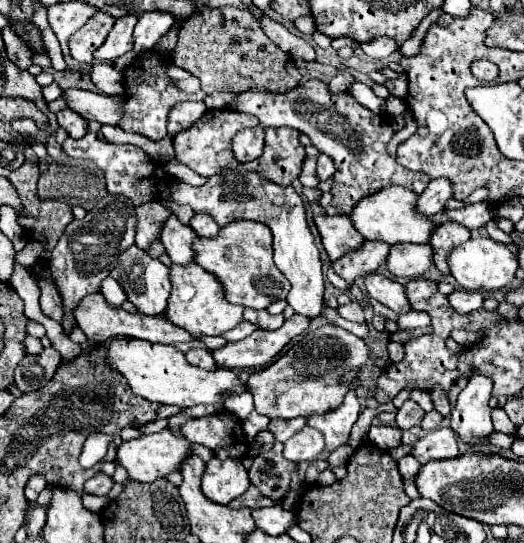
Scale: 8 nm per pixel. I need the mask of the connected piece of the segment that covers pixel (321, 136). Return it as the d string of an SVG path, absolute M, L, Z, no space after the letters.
M310 78L304 84L298 84L296 88L286 92L250 88L238 94L232 102L228 102L228 108L254 114L264 128L288 126L298 132L304 132L318 148L318 152L330 156L336 166L330 194L332 194L332 206L344 214L350 214L354 202L362 200L368 194L374 194L380 188L398 184L414 190L416 194L422 194L430 182L428 174L416 174L412 170L406 170L386 154L386 146L394 136L390 126L392 124L390 116L370 112L368 108L358 104L350 92L332 94L322 80Z

